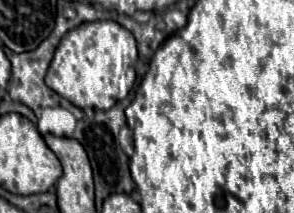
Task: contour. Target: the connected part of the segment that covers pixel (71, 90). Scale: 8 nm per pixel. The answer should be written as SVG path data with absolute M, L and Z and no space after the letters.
M113 20L83 22L63 36L47 70L47 86L77 108L109 110L135 84L137 46L133 34Z

